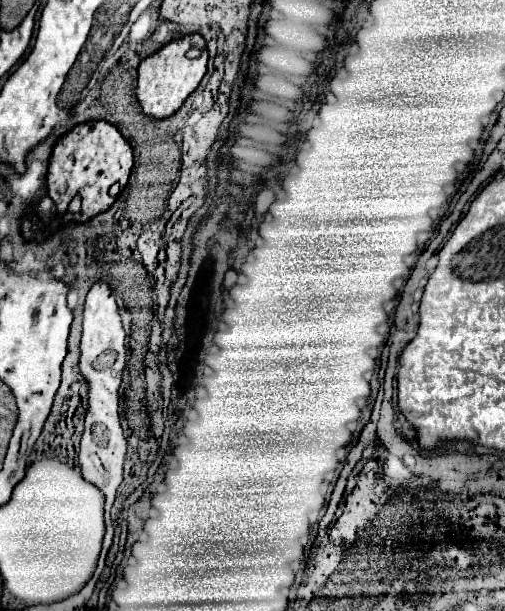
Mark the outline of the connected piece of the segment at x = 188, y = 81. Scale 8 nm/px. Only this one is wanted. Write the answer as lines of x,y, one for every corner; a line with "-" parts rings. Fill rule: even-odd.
195,33
167,43
155,55
143,59
139,65
137,101
143,113
155,119
165,119
175,115
183,105
183,101
199,87
205,73
207,73
207,49
205,49
205,39
201,35
-
193,49
197,53
191,53

